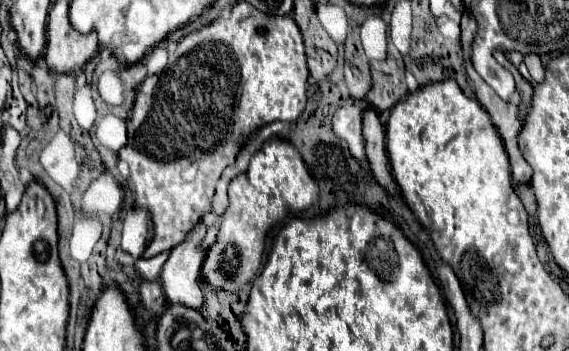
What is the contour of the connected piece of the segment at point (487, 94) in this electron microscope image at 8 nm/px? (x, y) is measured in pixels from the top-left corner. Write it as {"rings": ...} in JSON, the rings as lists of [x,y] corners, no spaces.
{"rings":[[[494,51],[494,57],[516,79],[516,93],[512,95],[510,101],[500,99],[494,93],[494,89],[476,73],[476,69],[470,65],[468,59],[466,59],[466,71],[468,71],[470,81],[474,83],[474,89],[476,89],[480,105],[488,111],[488,115],[494,121],[496,129],[500,131],[500,137],[502,137],[502,133],[516,133],[516,137],[518,137],[518,131],[520,131],[520,127],[524,123],[524,117],[526,117],[526,111],[530,107],[532,85],[518,73],[518,69],[506,59],[506,55],[502,51]]]}

